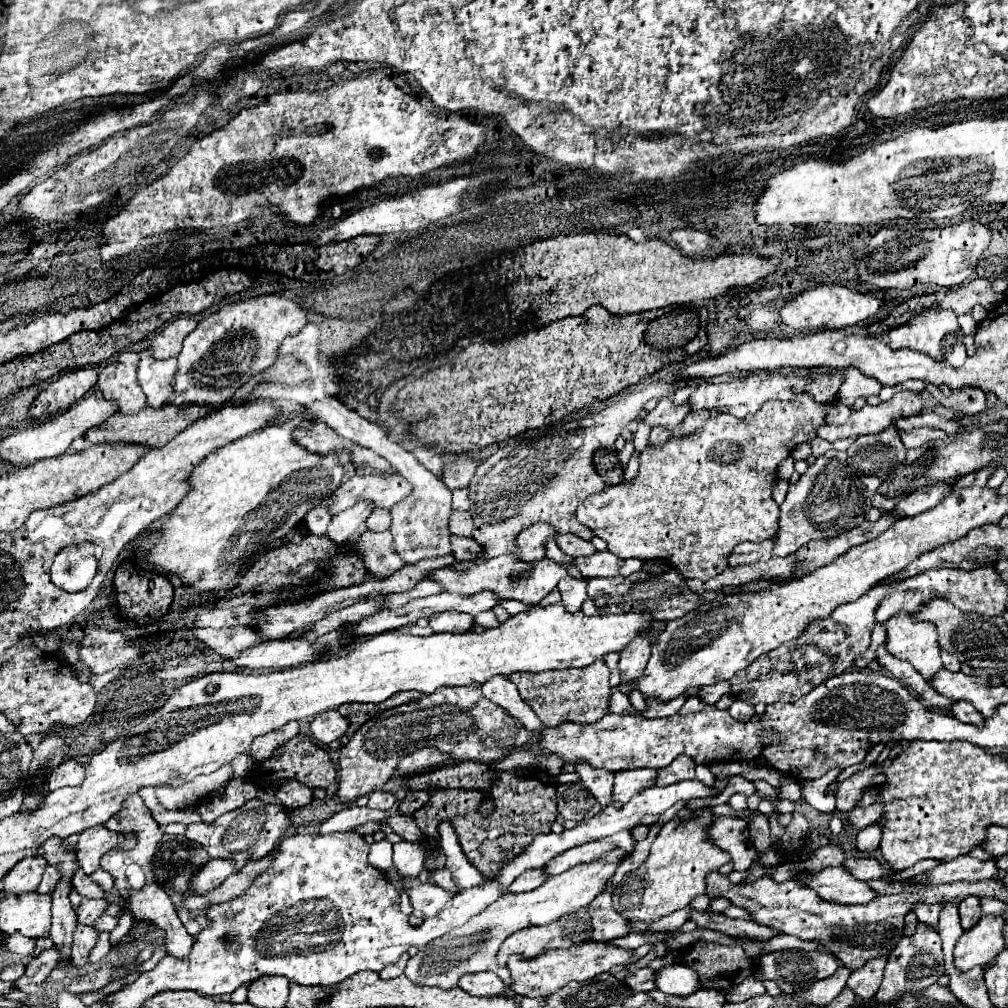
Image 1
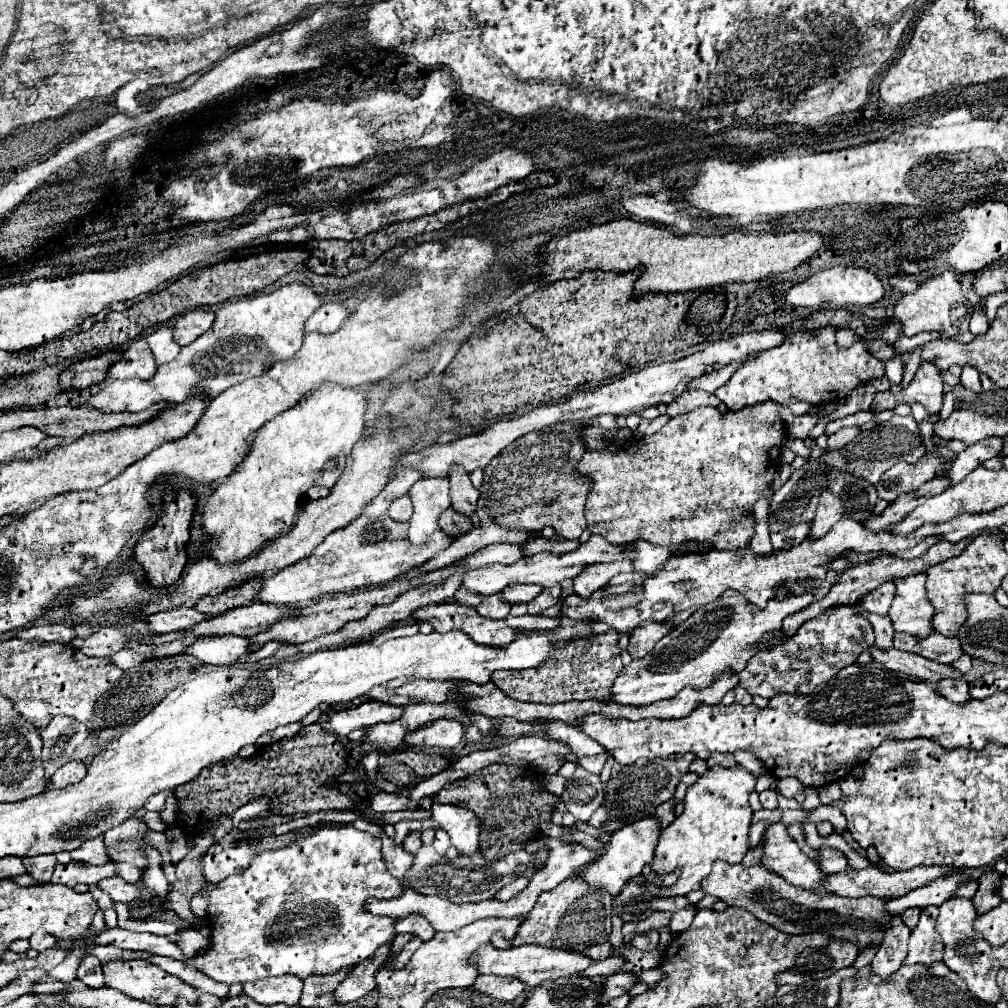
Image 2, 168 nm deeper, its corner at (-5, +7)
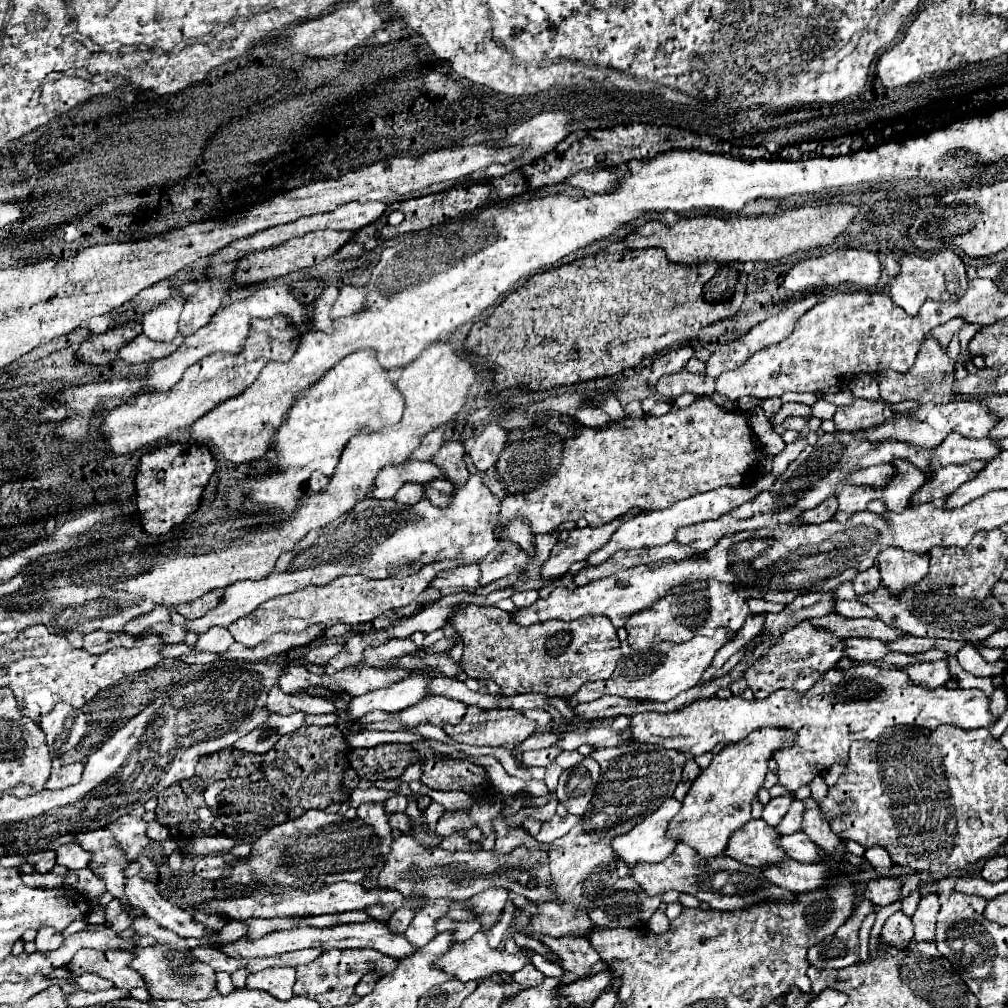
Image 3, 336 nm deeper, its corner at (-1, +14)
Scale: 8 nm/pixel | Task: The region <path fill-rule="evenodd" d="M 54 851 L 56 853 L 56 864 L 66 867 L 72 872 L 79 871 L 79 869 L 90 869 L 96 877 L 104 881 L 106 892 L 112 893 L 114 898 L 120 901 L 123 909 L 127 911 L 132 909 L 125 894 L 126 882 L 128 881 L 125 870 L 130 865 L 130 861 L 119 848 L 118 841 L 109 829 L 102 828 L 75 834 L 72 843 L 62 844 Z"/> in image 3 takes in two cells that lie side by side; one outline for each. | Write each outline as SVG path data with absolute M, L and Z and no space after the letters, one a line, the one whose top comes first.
M106 828L96 829L75 834L73 842L82 847L82 850L91 853L87 869L104 881L106 892L112 893L114 898L120 901L123 909L130 911L132 906L125 894L128 881L125 870L130 861L119 848L114 834Z
M77 843L62 844L54 850L56 864L66 867L69 871L79 871L87 868L90 863L91 853L82 850Z

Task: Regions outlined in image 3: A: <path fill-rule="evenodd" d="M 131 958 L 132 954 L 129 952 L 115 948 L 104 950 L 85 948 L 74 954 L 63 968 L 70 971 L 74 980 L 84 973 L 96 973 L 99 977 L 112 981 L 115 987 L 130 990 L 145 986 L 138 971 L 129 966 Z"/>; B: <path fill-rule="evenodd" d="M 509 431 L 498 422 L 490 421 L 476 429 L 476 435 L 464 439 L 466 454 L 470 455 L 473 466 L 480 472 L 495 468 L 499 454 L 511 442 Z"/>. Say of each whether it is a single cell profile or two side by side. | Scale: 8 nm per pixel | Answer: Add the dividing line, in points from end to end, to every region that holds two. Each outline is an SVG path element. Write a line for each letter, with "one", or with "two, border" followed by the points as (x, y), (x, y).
A: one
B: one

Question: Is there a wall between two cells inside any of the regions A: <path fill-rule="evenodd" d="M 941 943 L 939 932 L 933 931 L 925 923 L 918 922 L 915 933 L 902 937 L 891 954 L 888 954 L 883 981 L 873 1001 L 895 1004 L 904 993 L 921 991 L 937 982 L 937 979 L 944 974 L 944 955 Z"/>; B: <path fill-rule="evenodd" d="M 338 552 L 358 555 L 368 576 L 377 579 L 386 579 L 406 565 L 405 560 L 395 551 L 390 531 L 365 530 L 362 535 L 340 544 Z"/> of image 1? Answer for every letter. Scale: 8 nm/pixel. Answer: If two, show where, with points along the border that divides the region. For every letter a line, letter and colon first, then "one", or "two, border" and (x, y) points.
A: one
B: one

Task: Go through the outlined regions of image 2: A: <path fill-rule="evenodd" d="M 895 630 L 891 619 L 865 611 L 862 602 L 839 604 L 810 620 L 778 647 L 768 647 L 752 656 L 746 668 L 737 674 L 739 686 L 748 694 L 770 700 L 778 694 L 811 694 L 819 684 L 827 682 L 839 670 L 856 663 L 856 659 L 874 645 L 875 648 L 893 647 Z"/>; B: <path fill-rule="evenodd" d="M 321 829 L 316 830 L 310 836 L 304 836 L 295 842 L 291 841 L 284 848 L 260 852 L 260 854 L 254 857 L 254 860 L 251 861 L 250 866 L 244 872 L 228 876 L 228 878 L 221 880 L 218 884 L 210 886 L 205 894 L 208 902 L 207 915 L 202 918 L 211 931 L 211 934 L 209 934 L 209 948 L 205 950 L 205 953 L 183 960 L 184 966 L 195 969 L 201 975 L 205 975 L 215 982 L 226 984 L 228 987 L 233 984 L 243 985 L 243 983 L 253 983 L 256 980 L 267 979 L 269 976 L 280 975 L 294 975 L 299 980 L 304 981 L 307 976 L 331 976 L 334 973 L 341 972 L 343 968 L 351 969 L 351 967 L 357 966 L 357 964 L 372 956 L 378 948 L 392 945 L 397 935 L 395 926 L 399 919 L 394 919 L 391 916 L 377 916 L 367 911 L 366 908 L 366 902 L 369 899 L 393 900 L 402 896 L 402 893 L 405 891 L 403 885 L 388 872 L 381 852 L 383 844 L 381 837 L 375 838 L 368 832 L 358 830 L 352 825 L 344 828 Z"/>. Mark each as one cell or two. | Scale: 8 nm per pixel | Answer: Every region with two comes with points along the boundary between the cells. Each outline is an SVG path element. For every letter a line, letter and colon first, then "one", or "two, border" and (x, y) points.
A: two, border (864, 610), (862, 614), (874, 632), (874, 644)
B: one

